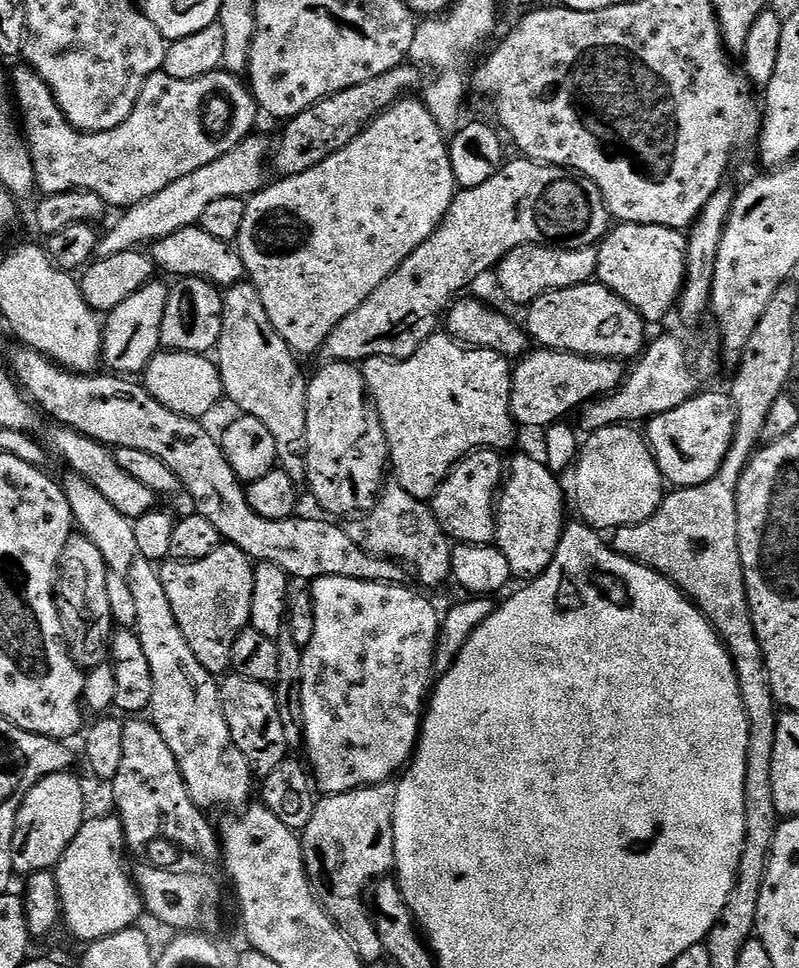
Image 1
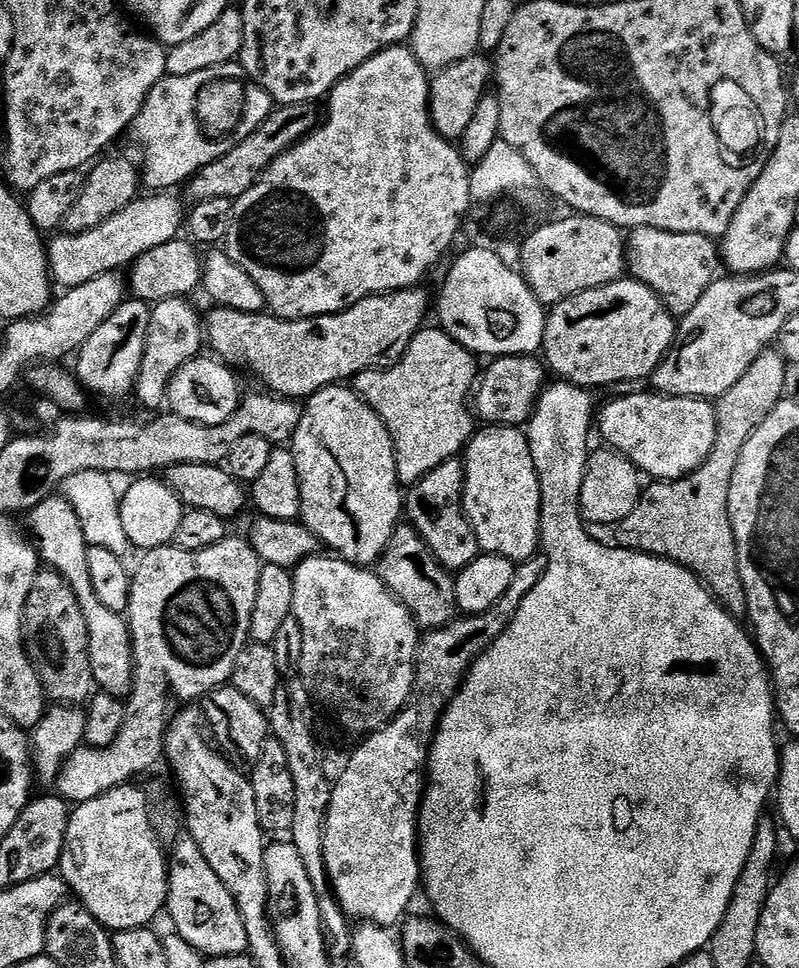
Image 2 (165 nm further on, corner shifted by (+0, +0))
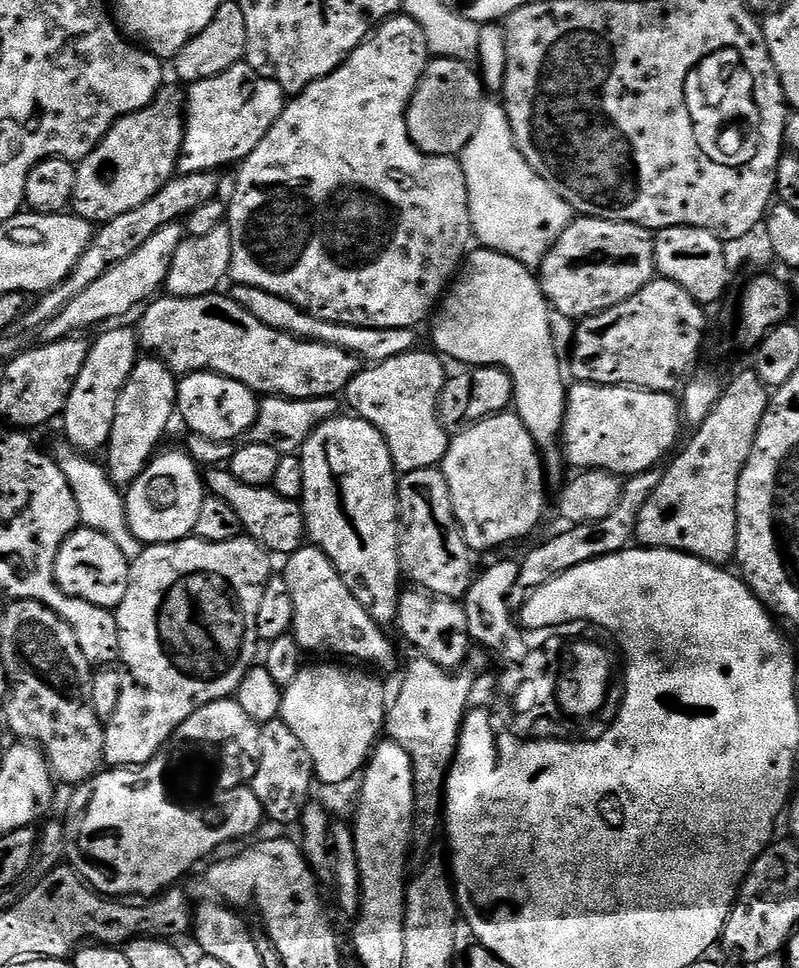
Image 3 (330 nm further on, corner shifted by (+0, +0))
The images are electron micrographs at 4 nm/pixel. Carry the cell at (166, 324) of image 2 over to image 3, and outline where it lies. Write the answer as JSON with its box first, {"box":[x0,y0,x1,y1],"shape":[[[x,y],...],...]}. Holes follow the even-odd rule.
{"box":[106,354,177,486],"shape":[[[148,354],[137,359],[122,394],[118,394],[118,407],[114,410],[114,426],[106,445],[108,460],[106,471],[118,486],[133,484],[146,471],[152,457],[157,455],[164,431],[172,424],[172,416],[177,415],[176,386],[177,373],[173,372],[163,360]],[[145,359],[145,360],[144,360]],[[157,447],[157,448],[156,448]]]}

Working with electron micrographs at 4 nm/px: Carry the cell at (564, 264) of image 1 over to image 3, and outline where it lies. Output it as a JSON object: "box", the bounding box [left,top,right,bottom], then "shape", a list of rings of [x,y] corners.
{"box":[538,215,657,322],"shape":[[[577,215],[566,226],[566,230],[562,230],[562,234],[550,246],[550,250],[540,260],[538,269],[538,279],[540,289],[544,292],[544,297],[548,299],[551,311],[557,317],[565,316],[571,322],[579,322],[585,316],[593,316],[602,310],[608,310],[610,306],[616,306],[618,302],[624,302],[626,298],[632,298],[638,290],[642,290],[642,286],[646,286],[657,275],[656,263],[654,262],[654,236],[651,231],[637,224],[627,224],[626,222],[618,222],[617,220],[603,220],[597,216],[581,216]]]}

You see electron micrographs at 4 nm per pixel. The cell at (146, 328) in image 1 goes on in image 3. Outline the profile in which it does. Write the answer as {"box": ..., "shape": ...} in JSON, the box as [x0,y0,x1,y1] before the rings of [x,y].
{"box":[62,326,138,454],"shape":[[[112,326],[95,341],[91,341],[86,358],[86,366],[82,366],[82,374],[78,374],[78,382],[74,382],[74,390],[70,390],[70,398],[64,407],[62,423],[68,435],[67,443],[73,449],[84,454],[96,454],[105,447],[110,438],[110,430],[114,426],[114,410],[118,407],[118,394],[122,394],[122,386],[126,386],[126,378],[130,378],[130,370],[134,370],[138,359],[138,336],[128,328]]]}

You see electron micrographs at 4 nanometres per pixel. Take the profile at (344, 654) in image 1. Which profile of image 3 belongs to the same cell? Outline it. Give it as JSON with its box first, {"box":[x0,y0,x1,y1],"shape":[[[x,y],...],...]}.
{"box":[282,546,396,668],"shape":[[[305,546],[287,557],[288,564],[282,569],[284,581],[290,586],[290,598],[294,598],[294,622],[292,623],[291,635],[295,636],[298,646],[305,653],[321,652],[324,658],[340,658],[345,656],[348,660],[361,660],[361,665],[377,664],[380,668],[388,668],[396,660],[396,648],[392,640],[387,636],[385,629],[366,614],[362,602],[350,594],[346,582],[338,574],[338,570],[330,562],[330,558],[321,548]]]}

